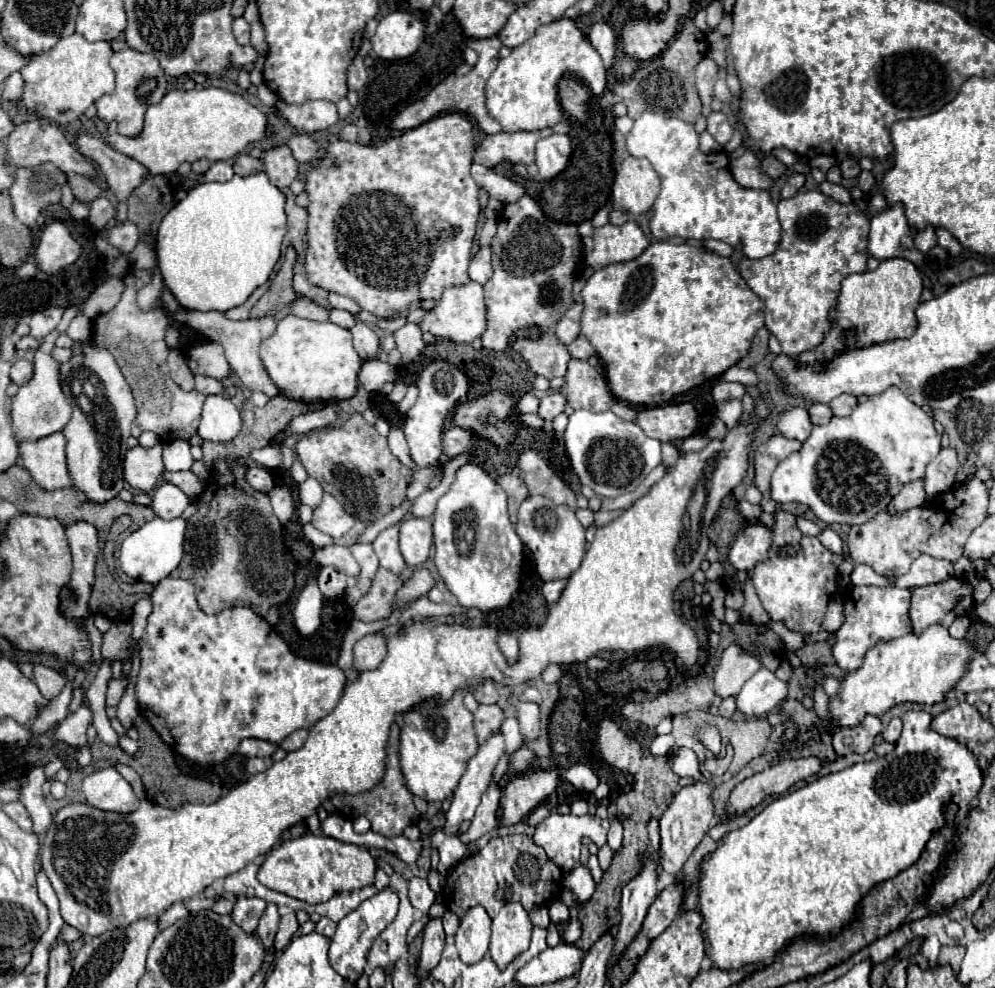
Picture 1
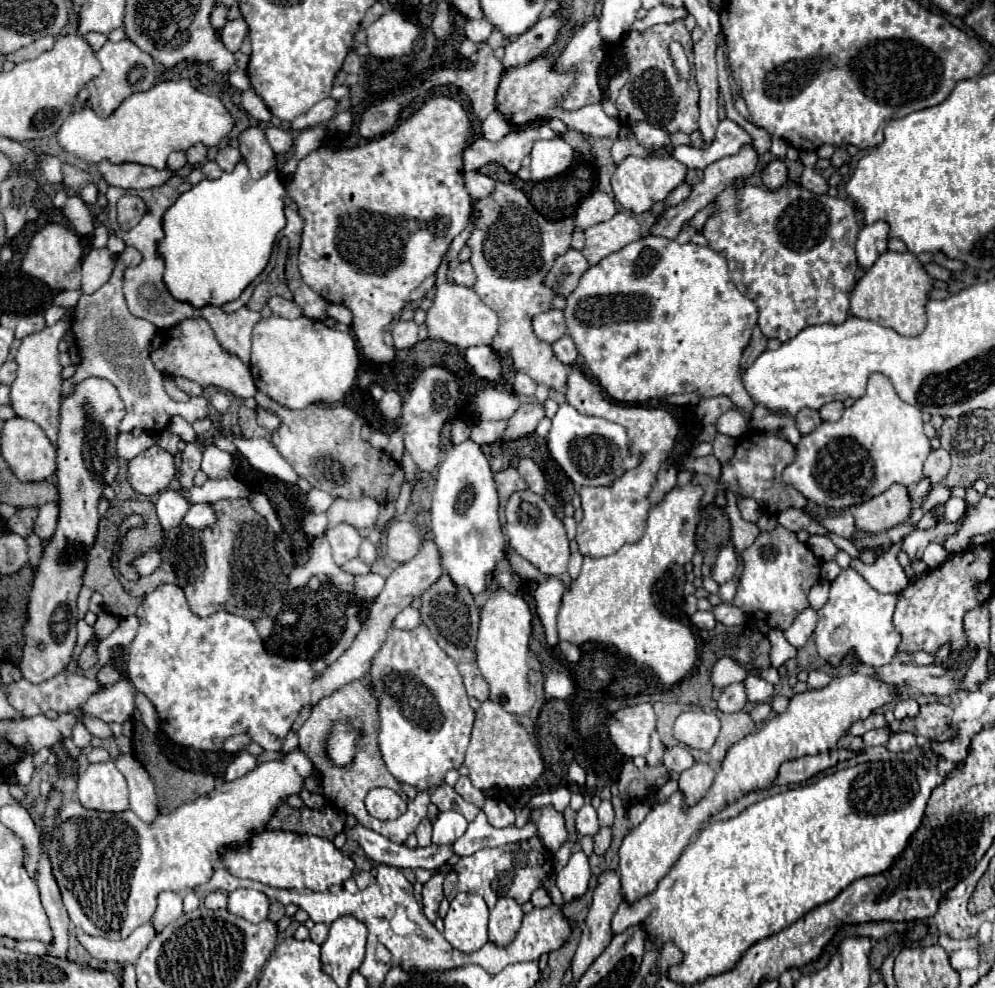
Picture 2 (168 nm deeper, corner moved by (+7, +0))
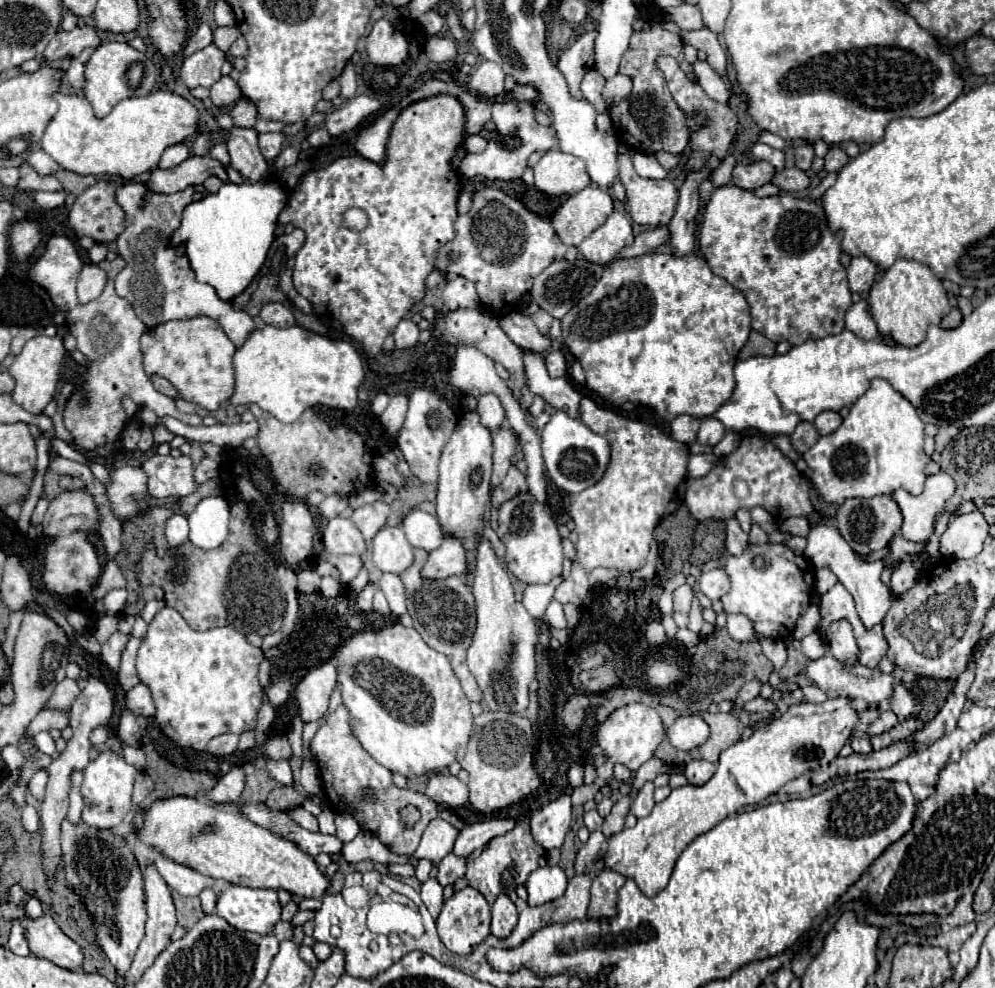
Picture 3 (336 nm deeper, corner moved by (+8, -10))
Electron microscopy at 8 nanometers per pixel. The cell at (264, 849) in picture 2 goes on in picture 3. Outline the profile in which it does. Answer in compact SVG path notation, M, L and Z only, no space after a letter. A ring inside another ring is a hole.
M189 796L153 802L147 810L139 840L151 848L159 848L179 864L187 864L205 876L221 878L237 886L287 890L301 898L321 898L329 888L327 874L323 874L313 856L295 842L253 824L237 810L217 808ZM207 824L215 826L215 830L201 834L201 828Z

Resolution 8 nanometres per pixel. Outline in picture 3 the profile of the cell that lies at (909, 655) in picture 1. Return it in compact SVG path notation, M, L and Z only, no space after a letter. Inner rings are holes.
M845 696L829 698L823 704L801 702L791 706L779 720L757 728L751 738L739 740L723 750L717 772L707 784L699 788L687 784L673 790L667 800L655 804L649 816L639 818L635 828L625 828L611 836L607 840L605 864L625 878L635 880L645 896L659 894L667 886L679 854L691 840L739 812L743 806L759 804L811 768L827 766L849 740L855 720L853 700Z

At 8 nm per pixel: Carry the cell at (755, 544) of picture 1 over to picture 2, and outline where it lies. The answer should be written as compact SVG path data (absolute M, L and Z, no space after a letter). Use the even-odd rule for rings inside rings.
M724 546L716 556L716 564L712 568L712 580L718 582L718 584L732 580L734 574L736 574L736 564L738 564L738 556L736 556L734 548Z

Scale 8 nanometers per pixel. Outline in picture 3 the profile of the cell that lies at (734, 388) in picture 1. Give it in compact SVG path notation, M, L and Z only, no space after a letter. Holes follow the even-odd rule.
M709 416L709 418L703 418L701 420L701 428L699 428L699 434L697 434L697 442L715 446L723 438L723 434L725 434L725 426L717 418Z

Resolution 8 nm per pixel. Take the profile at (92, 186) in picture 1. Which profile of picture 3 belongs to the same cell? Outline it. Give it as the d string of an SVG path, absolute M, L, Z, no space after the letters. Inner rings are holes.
M59 170L55 172L55 178L63 184L65 192L73 194L73 196L79 196L83 194L89 186L93 186L97 182L95 176L79 176L75 172L69 172L69 170Z

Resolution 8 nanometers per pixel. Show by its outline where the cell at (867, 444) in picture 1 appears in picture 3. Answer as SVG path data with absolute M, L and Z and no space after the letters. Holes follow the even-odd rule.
M883 378L871 380L871 388L849 408L843 424L827 436L821 436L803 458L811 468L811 484L819 496L841 506L849 498L873 498L893 494L903 488L909 494L921 494L925 466L929 456L923 452L923 422L911 402L897 394Z

